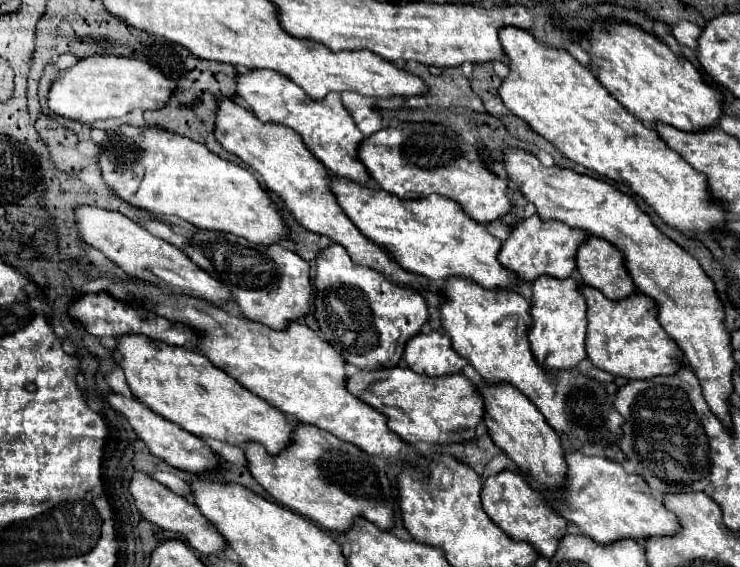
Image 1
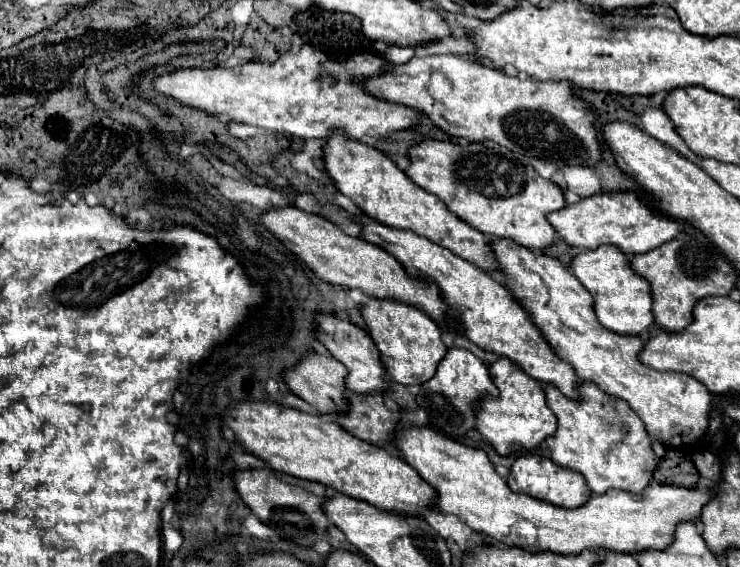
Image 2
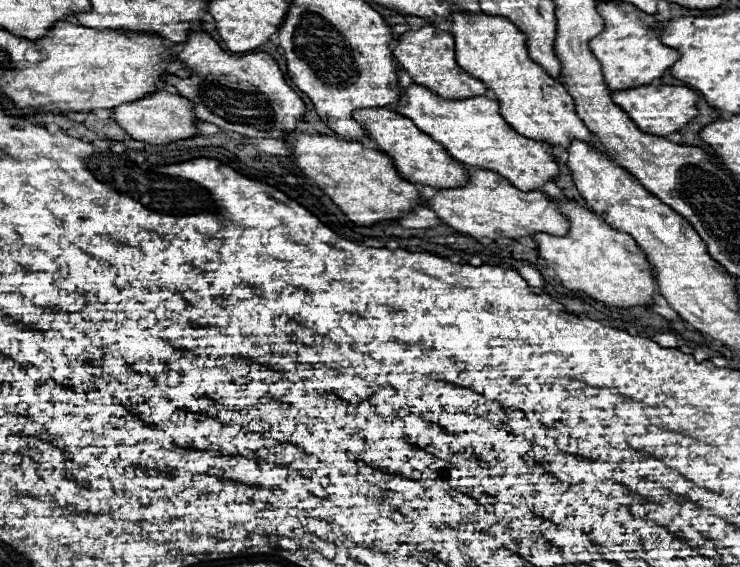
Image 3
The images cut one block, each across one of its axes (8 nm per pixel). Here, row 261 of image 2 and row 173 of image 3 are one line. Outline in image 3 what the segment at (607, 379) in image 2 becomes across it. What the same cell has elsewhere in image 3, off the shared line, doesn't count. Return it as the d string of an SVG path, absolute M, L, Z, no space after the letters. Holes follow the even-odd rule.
M418 84L400 88L400 98L394 110L410 118L422 132L434 142L442 144L444 150L458 162L482 170L494 170L502 178L510 180L520 190L538 190L544 182L558 176L558 164L546 142L538 142L518 134L498 112L498 102L488 96L472 96L464 100L446 100L422 88Z

